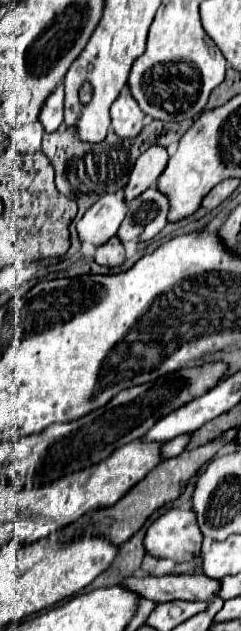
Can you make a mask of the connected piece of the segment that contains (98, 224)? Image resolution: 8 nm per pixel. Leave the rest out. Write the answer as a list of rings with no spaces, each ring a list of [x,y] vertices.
[[[121,193],[113,197],[99,199],[77,223],[77,235],[81,245],[91,243],[93,247],[105,245],[111,237],[115,237],[123,217],[127,211],[127,203]]]

